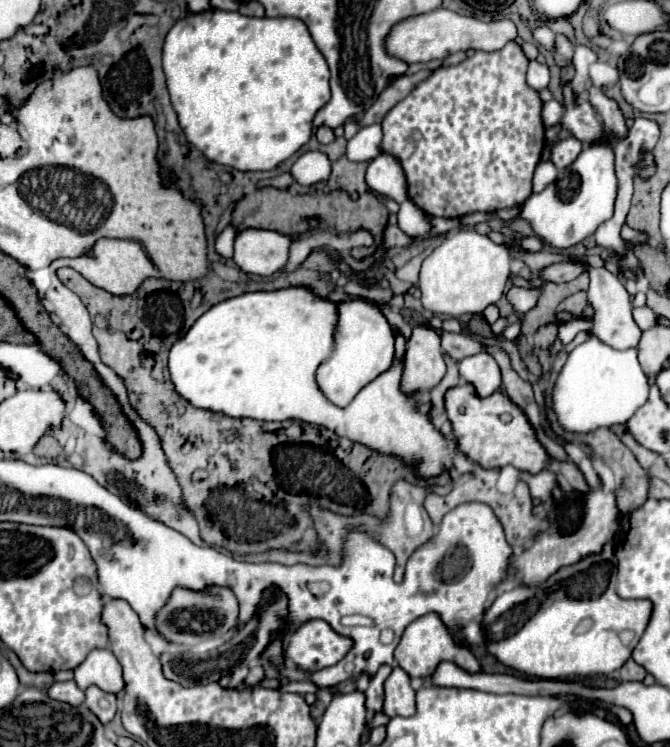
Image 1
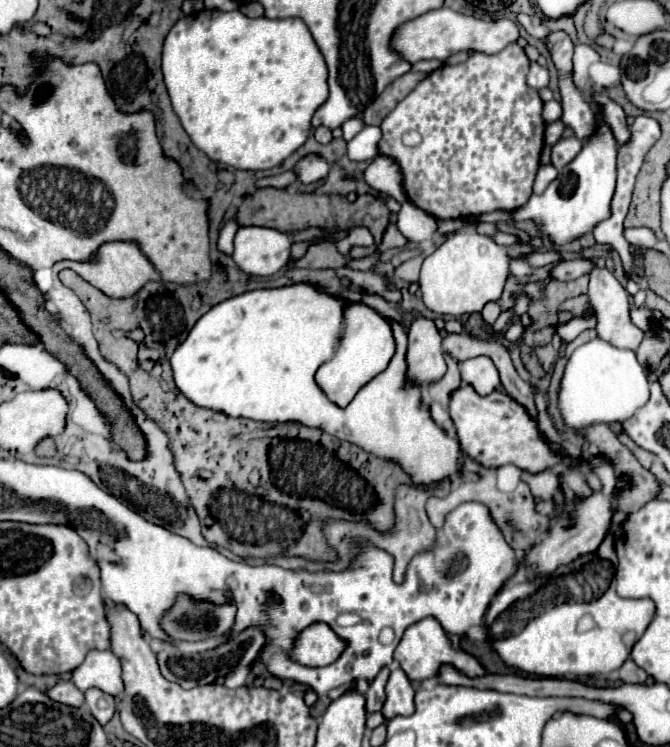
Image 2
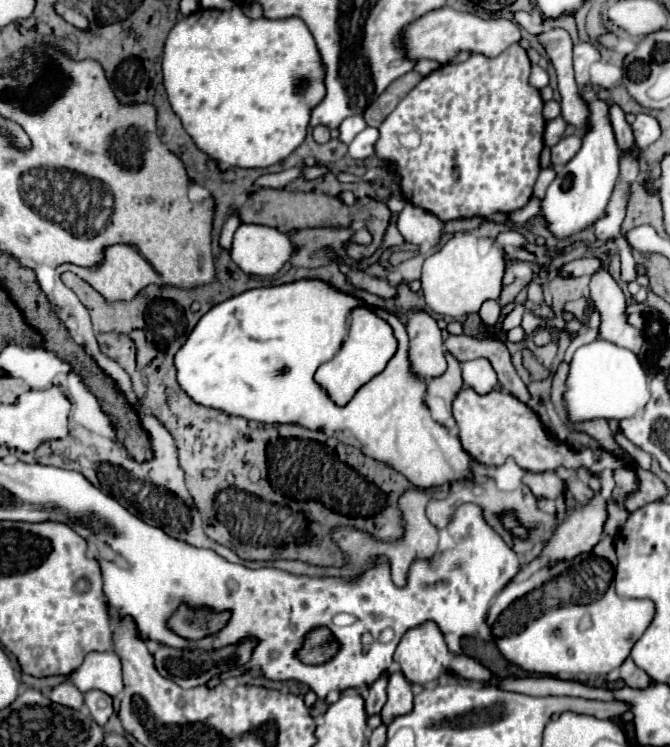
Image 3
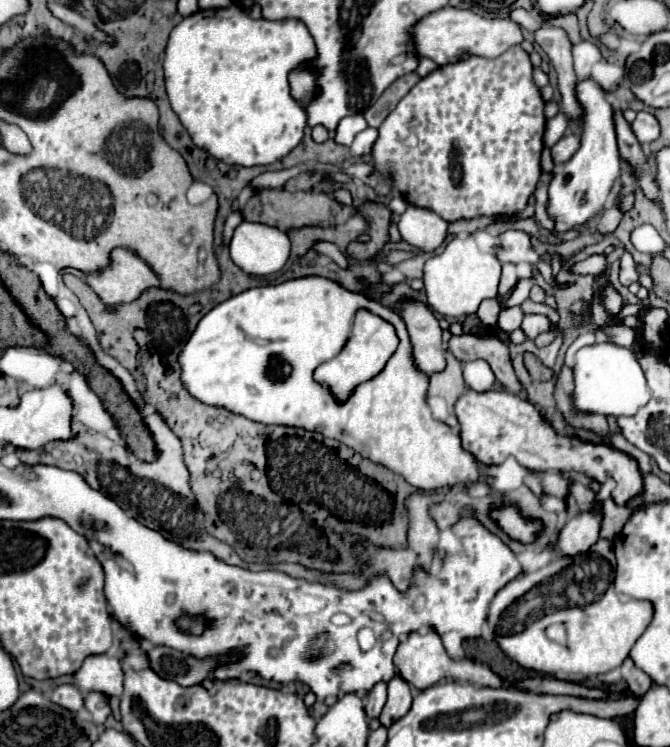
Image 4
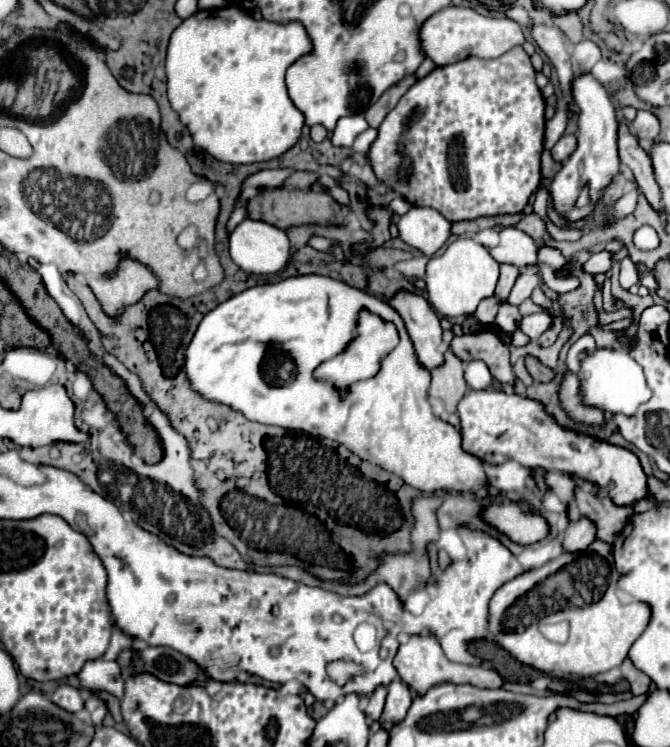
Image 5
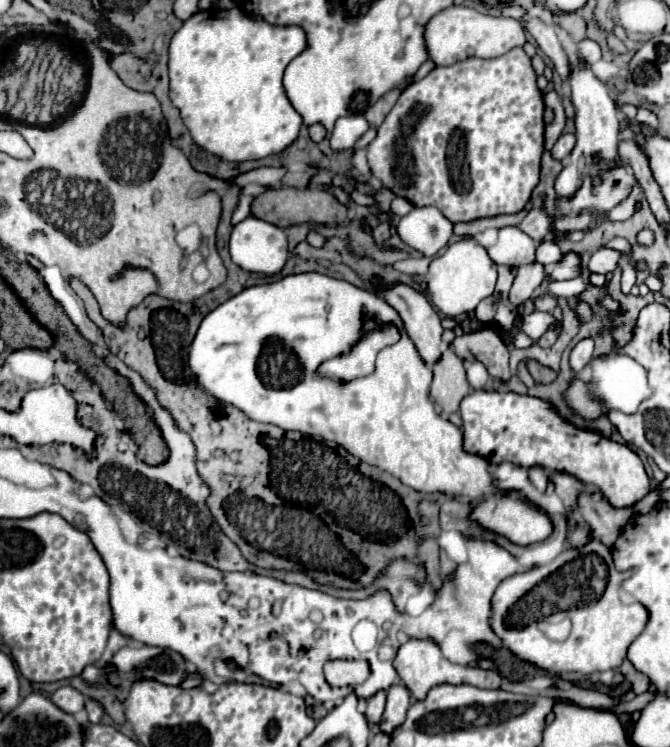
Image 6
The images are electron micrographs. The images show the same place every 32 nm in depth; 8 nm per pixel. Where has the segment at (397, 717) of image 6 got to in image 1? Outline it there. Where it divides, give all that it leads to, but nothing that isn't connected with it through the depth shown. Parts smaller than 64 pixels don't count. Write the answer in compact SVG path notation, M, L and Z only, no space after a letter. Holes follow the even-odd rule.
M394 666L392 674L384 682L386 700L382 712L386 716L412 716L416 712L414 708L414 690L410 686L410 676L400 668Z

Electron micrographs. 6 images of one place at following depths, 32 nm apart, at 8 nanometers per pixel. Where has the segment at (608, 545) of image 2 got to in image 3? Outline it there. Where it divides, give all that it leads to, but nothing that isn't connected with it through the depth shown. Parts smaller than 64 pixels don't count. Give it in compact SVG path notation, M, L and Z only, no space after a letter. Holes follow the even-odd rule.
M604 536L600 540L600 544L596 546L596 552L600 552L600 556L612 560L612 564L616 562L616 554L614 554L614 544L612 544L612 538L610 536Z

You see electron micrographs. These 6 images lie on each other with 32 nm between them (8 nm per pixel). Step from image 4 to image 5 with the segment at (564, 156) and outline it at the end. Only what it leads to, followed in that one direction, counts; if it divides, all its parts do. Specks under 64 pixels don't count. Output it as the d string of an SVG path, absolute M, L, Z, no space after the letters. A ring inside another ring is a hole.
M566 134L566 136L562 136L562 138L554 144L554 148L552 148L552 158L554 158L556 162L564 162L564 160L576 150L576 146L578 146L576 136Z

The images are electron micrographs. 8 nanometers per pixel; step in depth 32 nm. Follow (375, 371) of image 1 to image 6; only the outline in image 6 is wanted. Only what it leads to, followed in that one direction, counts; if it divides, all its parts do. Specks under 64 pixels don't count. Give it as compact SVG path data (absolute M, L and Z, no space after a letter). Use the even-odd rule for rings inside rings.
M364 316L362 338L352 346L348 354L326 360L318 368L318 376L334 378L338 382L350 382L370 376L376 368L376 356L380 350L396 344L400 334L396 326L382 326L374 316Z

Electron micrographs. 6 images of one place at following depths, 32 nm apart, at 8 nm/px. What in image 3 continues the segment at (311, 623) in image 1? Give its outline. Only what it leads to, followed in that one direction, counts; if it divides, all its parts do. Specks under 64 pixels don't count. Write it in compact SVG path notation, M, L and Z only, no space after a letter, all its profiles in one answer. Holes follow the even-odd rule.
M314 628L304 636L296 656L304 664L326 664L336 656L338 648L340 646L328 628Z

